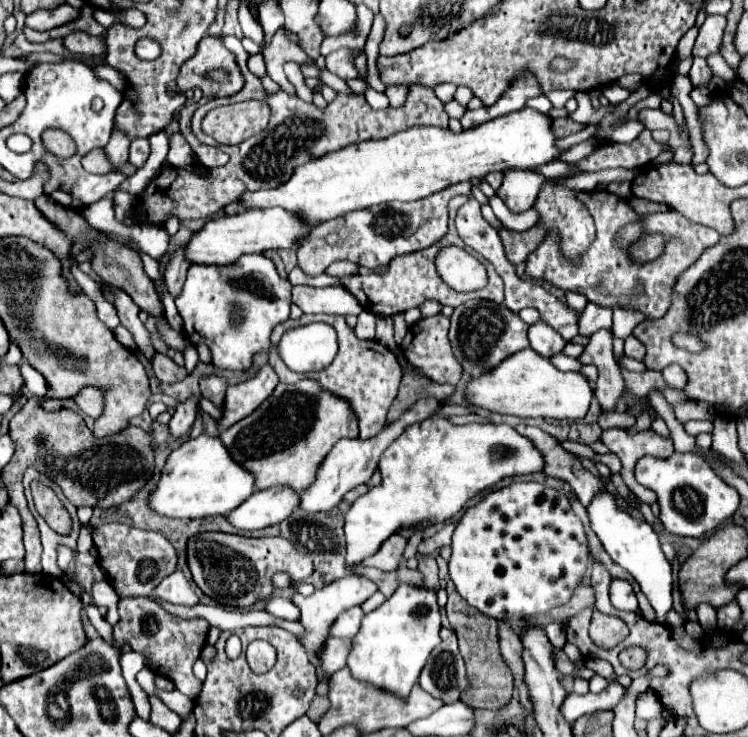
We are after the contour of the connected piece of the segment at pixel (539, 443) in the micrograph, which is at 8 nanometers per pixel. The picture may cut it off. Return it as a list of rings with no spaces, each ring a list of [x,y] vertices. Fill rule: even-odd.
[[[517,425],[517,433],[531,439],[531,443],[541,451],[543,461],[545,461],[543,473],[549,477],[559,477],[559,479],[567,481],[585,507],[593,501],[595,495],[599,495],[603,491],[605,481],[599,477],[593,477],[589,471],[585,471],[579,457],[563,451],[551,435],[543,433],[537,427],[527,427],[527,425]]]

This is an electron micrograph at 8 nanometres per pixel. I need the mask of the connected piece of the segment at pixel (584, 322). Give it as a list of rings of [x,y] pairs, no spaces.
[[[589,301],[579,319],[579,333],[593,335],[599,329],[607,329],[607,331],[611,329],[611,309]]]

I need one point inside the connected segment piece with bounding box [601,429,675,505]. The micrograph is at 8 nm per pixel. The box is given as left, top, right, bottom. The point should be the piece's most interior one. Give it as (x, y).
(629, 448)

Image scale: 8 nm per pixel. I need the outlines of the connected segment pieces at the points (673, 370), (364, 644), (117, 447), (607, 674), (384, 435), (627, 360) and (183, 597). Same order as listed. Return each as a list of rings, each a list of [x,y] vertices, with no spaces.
[[[667,365],[661,371],[661,375],[663,375],[665,383],[675,387],[675,389],[683,389],[683,383],[687,383],[687,373],[679,365]]]
[[[403,583],[381,607],[363,617],[361,629],[353,639],[347,667],[355,679],[367,681],[405,699],[411,687],[419,681],[419,671],[429,653],[439,645],[439,629],[441,613],[435,591]]]
[[[31,397],[11,419],[9,429],[11,429],[11,439],[15,441],[15,455],[5,465],[1,475],[9,493],[9,501],[19,509],[23,521],[23,543],[27,551],[24,571],[29,574],[42,573],[43,549],[39,541],[37,521],[27,507],[24,486],[21,483],[25,469],[35,465],[43,471],[49,471],[49,475],[55,479],[55,483],[59,483],[65,497],[75,507],[99,505],[103,509],[129,501],[153,477],[155,469],[153,437],[141,427],[127,427],[127,431],[119,435],[107,439],[95,439],[77,411],[67,407],[61,407],[57,411],[45,411],[41,403],[35,397]]]
[[[588,658],[585,661],[585,666],[605,679],[609,679],[614,676],[613,667],[606,660]]]
[[[433,397],[419,399],[419,401],[417,401],[413,407],[409,407],[397,421],[387,423],[387,425],[381,429],[381,433],[377,433],[375,437],[371,437],[371,439],[359,439],[359,437],[357,437],[357,439],[341,439],[341,441],[331,449],[331,453],[327,455],[327,459],[321,463],[319,475],[317,475],[315,483],[313,483],[307,491],[303,491],[303,495],[301,495],[301,505],[299,505],[299,507],[301,507],[303,511],[307,511],[307,513],[331,511],[333,507],[337,507],[337,505],[341,503],[341,499],[345,497],[347,491],[355,489],[357,485],[365,485],[365,483],[371,479],[373,471],[377,469],[379,457],[381,457],[381,453],[389,447],[389,443],[393,443],[393,441],[405,431],[405,427],[409,427],[409,425],[413,425],[413,423],[417,423],[417,421],[423,421],[423,419],[433,417],[433,415],[437,413],[439,405],[441,405],[441,403],[439,403],[437,399],[433,399]]]
[[[623,353],[621,357],[617,357],[617,363],[619,363],[619,367],[623,367],[623,369],[627,369],[627,371],[637,371],[637,373],[643,373],[643,371],[645,371],[645,365],[643,365],[641,361],[631,359],[631,357],[627,357],[625,353]]]
[[[179,569],[173,571],[171,575],[167,575],[167,579],[161,581],[155,587],[153,595],[161,597],[169,603],[179,603],[179,605],[197,605],[199,603],[197,595],[193,593],[191,585],[187,583],[187,579],[183,577],[183,573]]]

